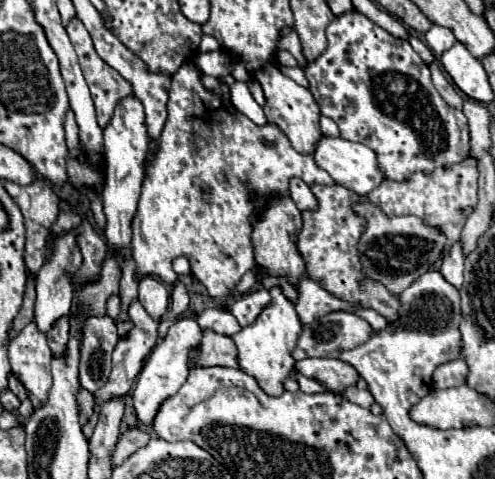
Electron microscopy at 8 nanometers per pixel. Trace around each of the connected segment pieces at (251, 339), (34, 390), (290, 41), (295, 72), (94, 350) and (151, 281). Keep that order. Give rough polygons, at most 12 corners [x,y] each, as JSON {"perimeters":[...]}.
{"perimeters":[[[279,286],[237,334],[239,366],[267,394],[281,394],[301,334]],[[35,322],[11,338],[9,362],[39,406],[51,350]],[[291,30],[279,42],[281,50],[297,58],[299,66],[307,66],[297,32]],[[279,66],[285,76],[291,76],[297,84],[307,86],[303,70]],[[107,316],[83,326],[79,376],[95,394],[111,374],[119,340]],[[147,276],[139,282],[139,302],[153,320],[169,308],[169,290]]]}

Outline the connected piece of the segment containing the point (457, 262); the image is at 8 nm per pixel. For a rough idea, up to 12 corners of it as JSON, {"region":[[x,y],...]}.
{"region":[[461,240],[445,254],[439,272],[455,288],[463,284]]}

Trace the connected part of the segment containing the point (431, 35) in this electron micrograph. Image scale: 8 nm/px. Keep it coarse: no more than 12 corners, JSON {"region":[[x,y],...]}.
{"region":[[433,24],[425,42],[439,56],[457,40],[449,28]]}

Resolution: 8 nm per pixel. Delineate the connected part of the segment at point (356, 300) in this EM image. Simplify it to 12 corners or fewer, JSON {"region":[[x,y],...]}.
{"region":[[311,186],[299,252],[351,304],[397,318],[399,300],[359,274],[363,222],[343,186]]}

